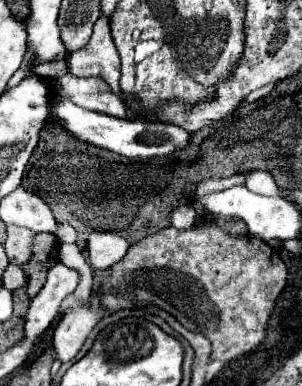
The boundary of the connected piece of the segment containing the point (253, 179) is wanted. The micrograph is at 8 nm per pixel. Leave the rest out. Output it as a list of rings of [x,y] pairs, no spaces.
[[[253,171],[245,175],[245,187],[257,195],[283,195],[269,171]]]

